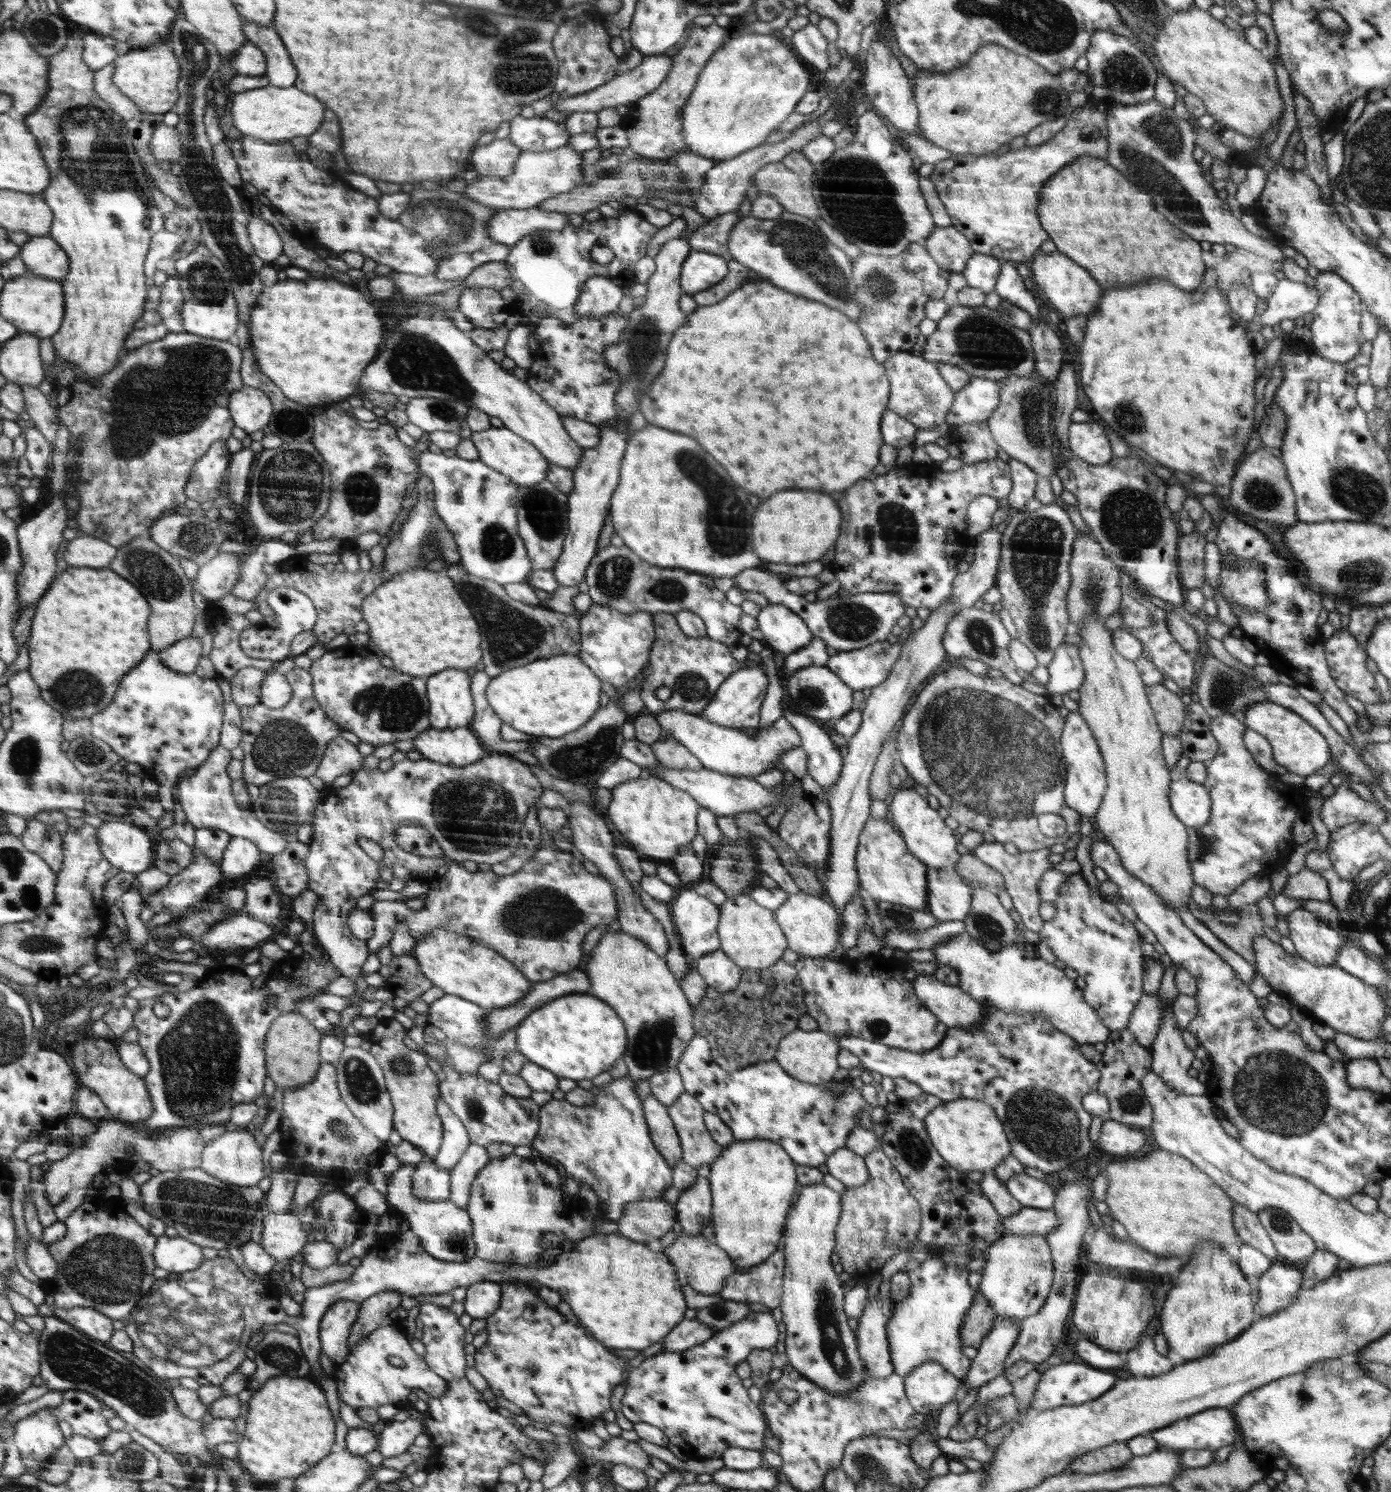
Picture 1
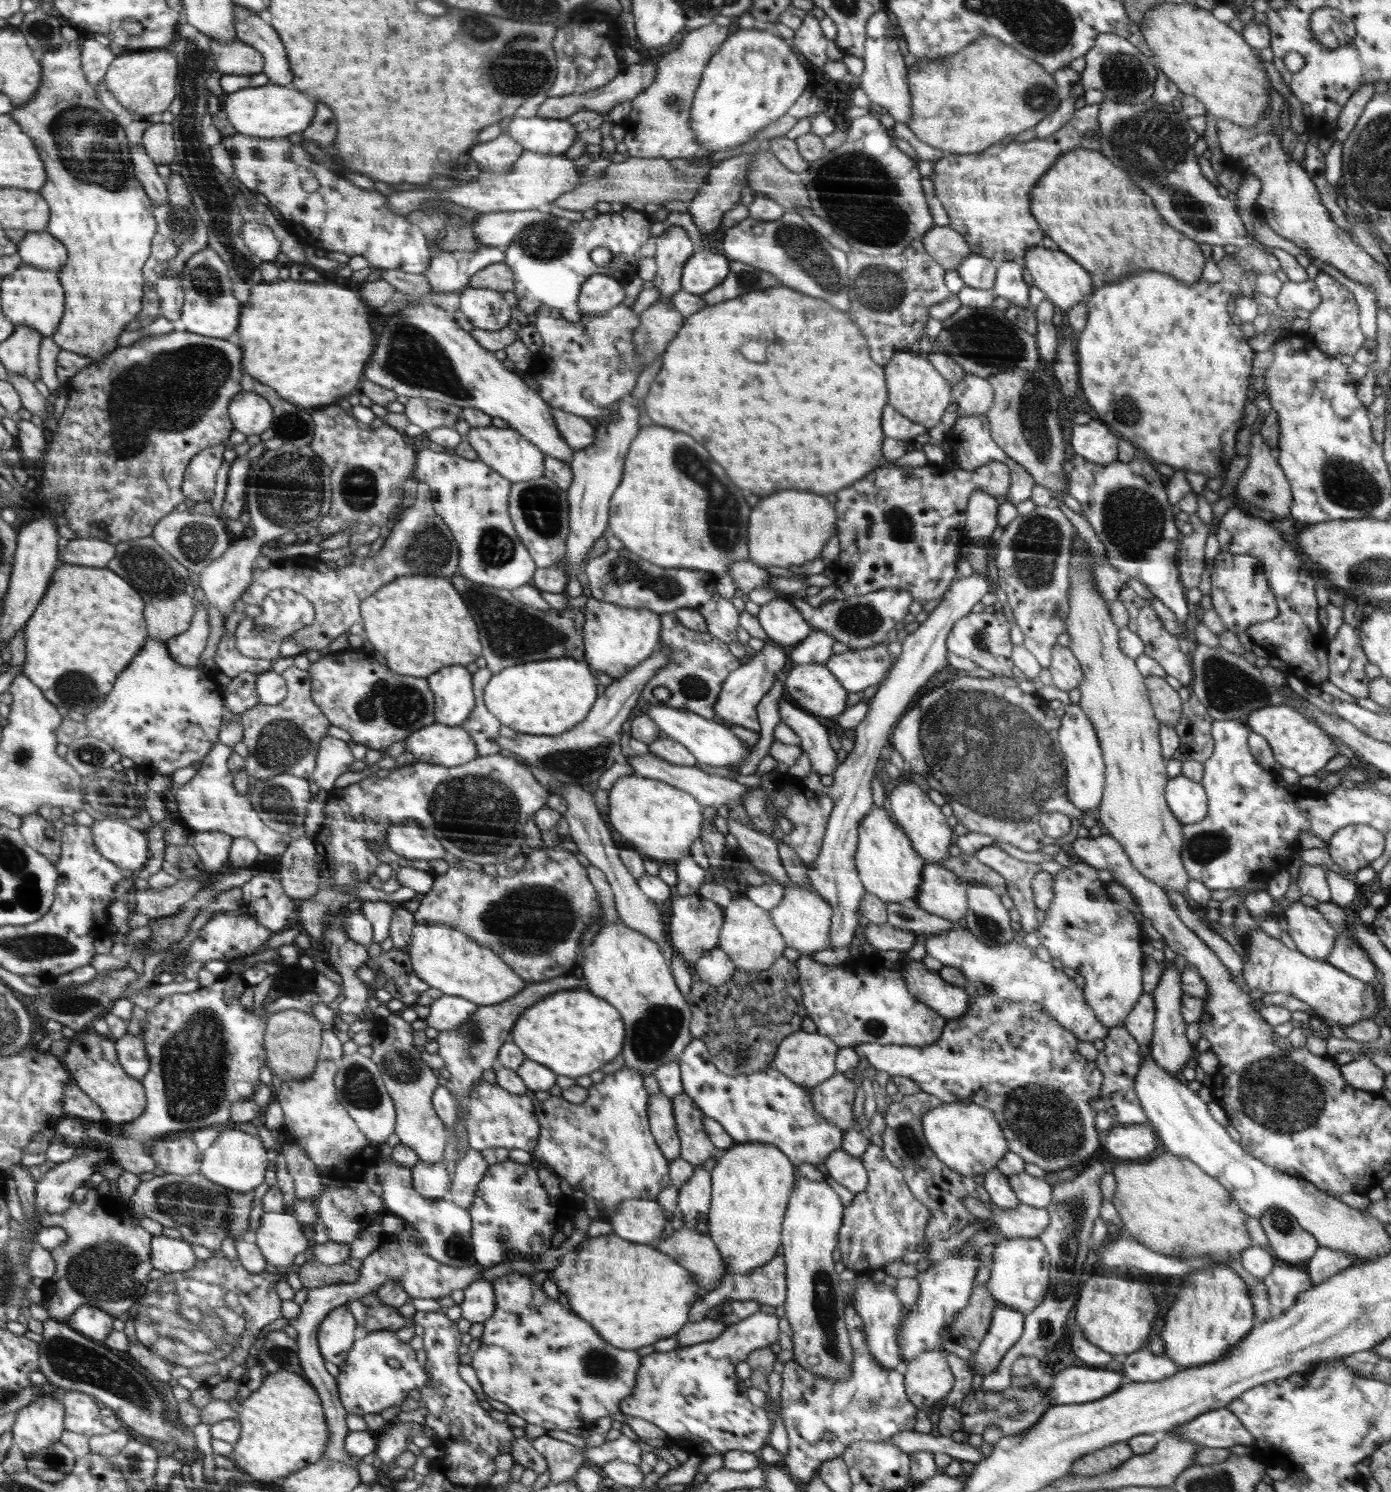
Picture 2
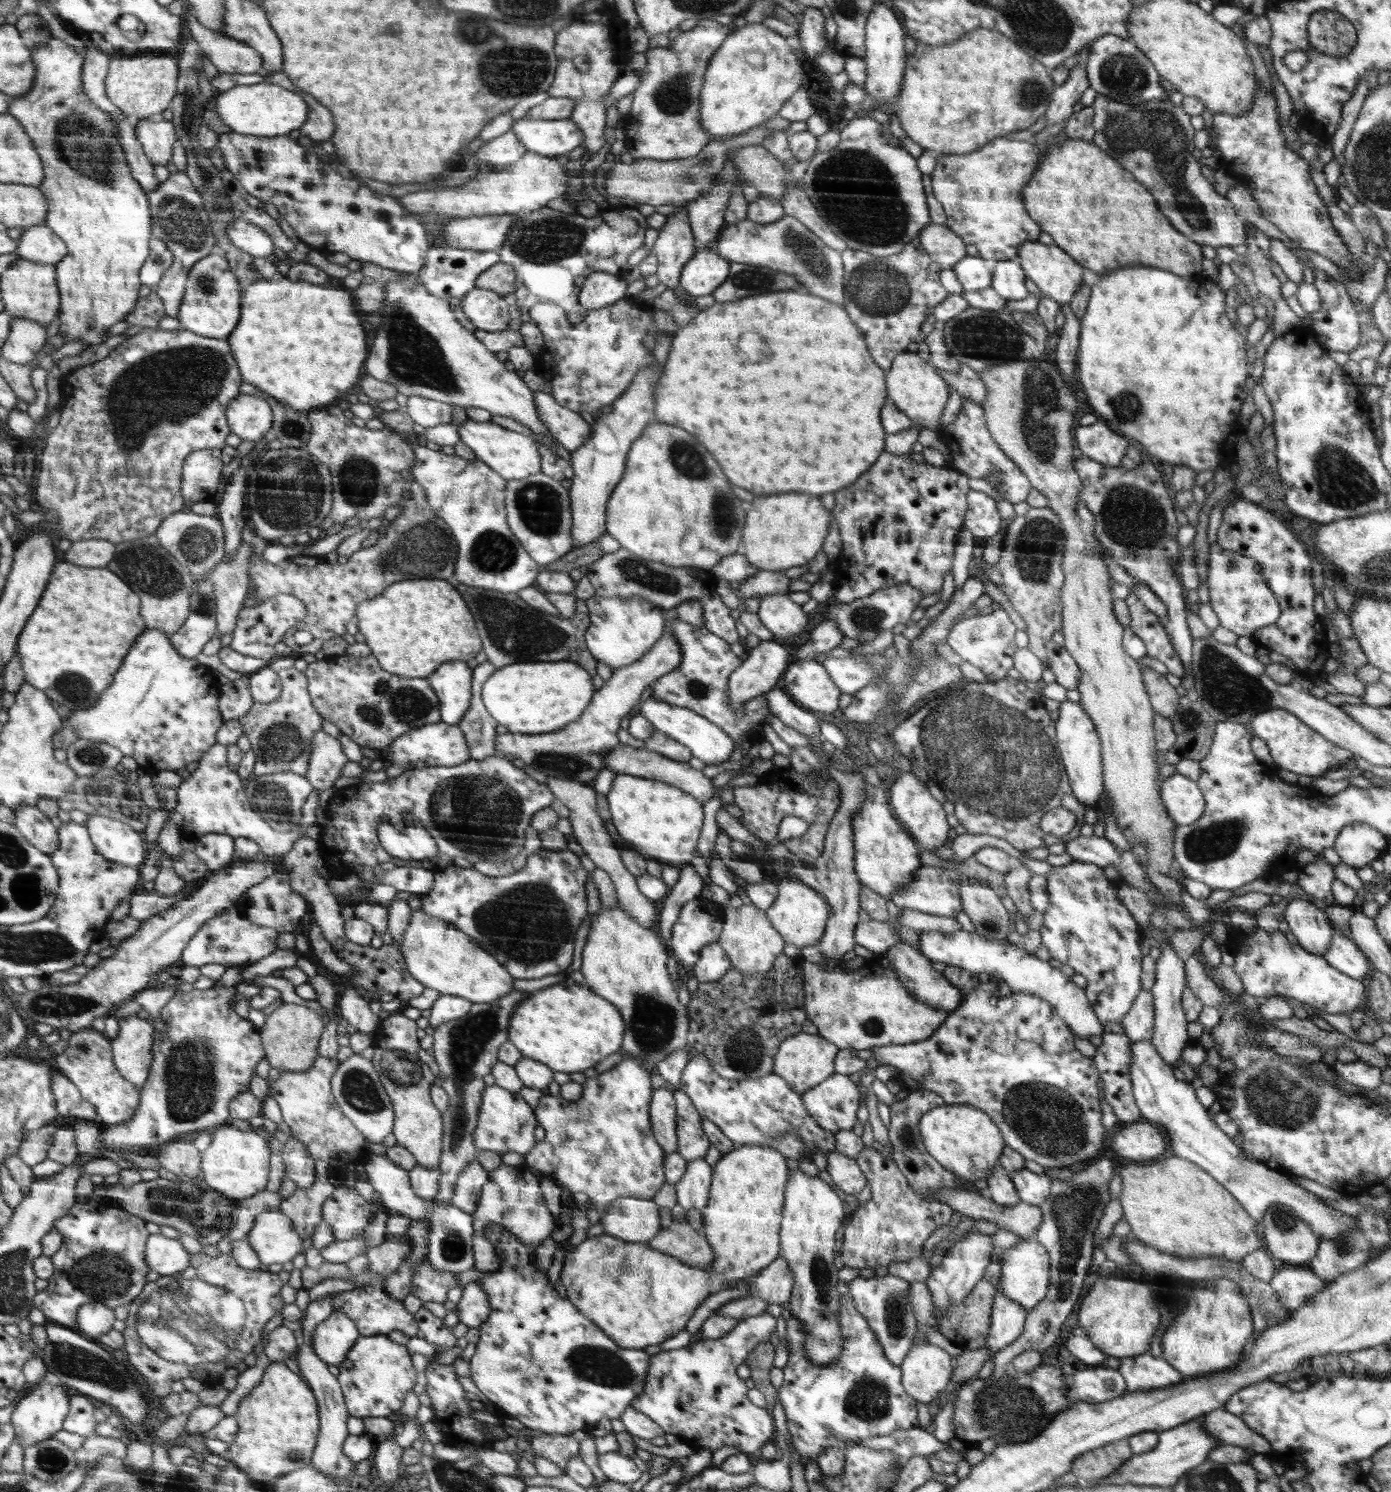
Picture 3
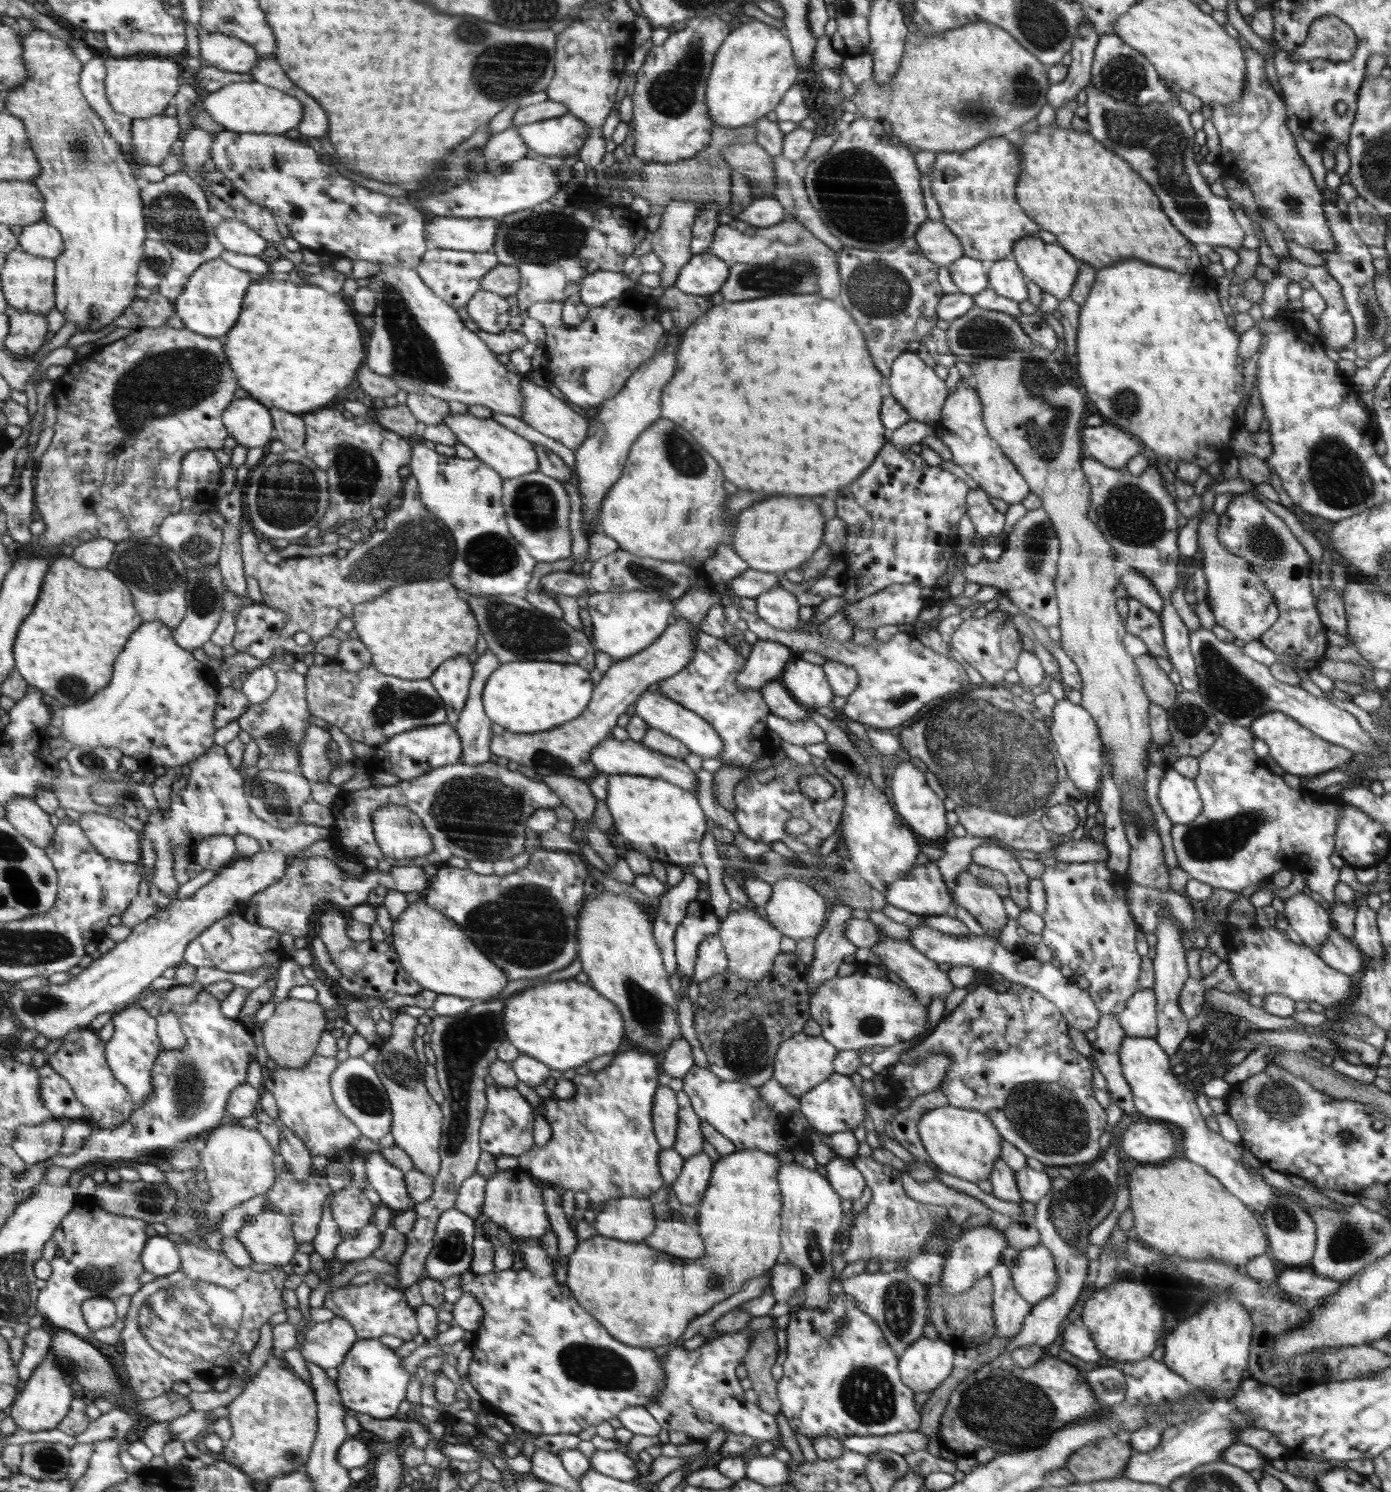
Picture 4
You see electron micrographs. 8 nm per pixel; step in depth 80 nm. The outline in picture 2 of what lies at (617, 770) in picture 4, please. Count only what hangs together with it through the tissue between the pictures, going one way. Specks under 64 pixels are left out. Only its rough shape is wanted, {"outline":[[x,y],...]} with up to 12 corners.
{"outline":[[651,753],[625,758],[634,774],[665,781],[715,809],[742,804],[746,787]]}

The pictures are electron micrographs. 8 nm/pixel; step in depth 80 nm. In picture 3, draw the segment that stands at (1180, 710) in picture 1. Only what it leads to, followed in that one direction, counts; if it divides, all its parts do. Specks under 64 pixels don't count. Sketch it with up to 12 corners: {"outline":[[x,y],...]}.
{"outline":[[1141,668],[1153,712],[1172,718],[1180,696],[1165,676]]}

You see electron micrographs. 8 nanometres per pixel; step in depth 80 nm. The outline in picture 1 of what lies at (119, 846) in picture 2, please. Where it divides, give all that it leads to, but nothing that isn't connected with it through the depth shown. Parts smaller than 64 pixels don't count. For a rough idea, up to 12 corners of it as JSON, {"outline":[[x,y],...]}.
{"outline":[[113,818],[100,826],[101,847],[114,866],[150,869],[152,840]]}

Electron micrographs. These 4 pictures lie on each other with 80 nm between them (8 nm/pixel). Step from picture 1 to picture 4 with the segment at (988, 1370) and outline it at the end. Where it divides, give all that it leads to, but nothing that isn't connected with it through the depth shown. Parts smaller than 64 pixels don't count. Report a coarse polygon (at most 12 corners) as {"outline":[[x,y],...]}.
{"outline":[[994,1265],[996,1335],[1017,1335],[1033,1306],[1018,1294],[1012,1271]]}

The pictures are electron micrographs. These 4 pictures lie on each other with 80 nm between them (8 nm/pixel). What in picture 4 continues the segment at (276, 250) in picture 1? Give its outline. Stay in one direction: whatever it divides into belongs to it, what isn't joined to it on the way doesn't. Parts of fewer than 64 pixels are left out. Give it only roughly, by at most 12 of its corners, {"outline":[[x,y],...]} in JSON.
{"outline":[[222,219],[215,236],[225,250],[260,256],[265,238],[244,221]]}

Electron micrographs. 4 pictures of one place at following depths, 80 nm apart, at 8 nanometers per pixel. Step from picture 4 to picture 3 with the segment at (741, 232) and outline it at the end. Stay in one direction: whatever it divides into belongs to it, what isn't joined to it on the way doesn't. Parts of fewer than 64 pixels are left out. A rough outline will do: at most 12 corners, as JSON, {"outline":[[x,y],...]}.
{"outline":[[793,216],[728,225],[731,264],[772,267],[845,305],[838,249]]}

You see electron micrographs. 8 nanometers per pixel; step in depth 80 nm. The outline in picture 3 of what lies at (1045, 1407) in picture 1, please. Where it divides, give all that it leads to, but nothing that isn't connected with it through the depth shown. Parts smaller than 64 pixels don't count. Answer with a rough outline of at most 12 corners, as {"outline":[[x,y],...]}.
{"outline":[[1114,1368],[1075,1372],[1065,1396],[1101,1403],[1126,1393]]}

